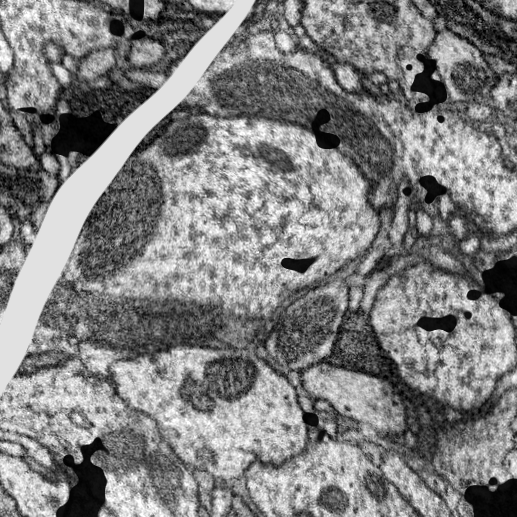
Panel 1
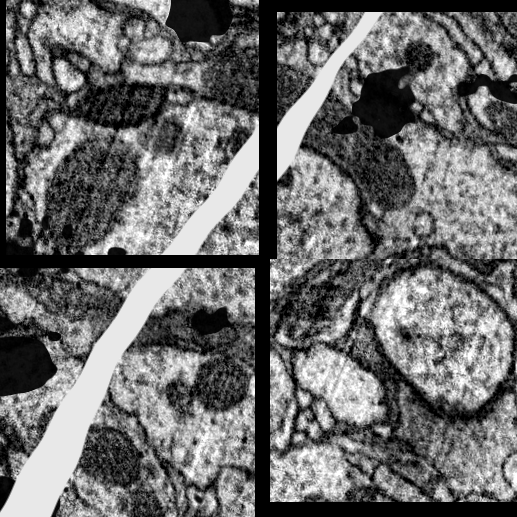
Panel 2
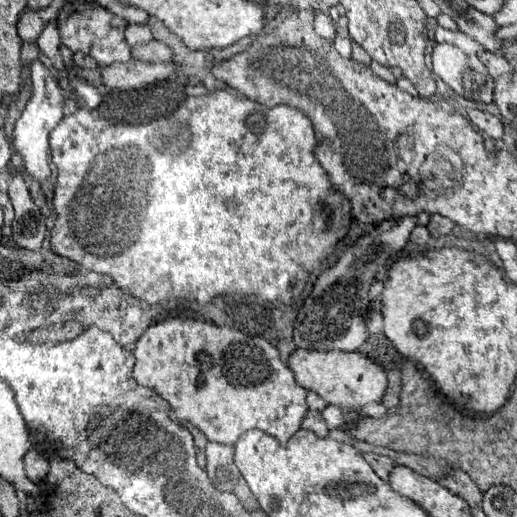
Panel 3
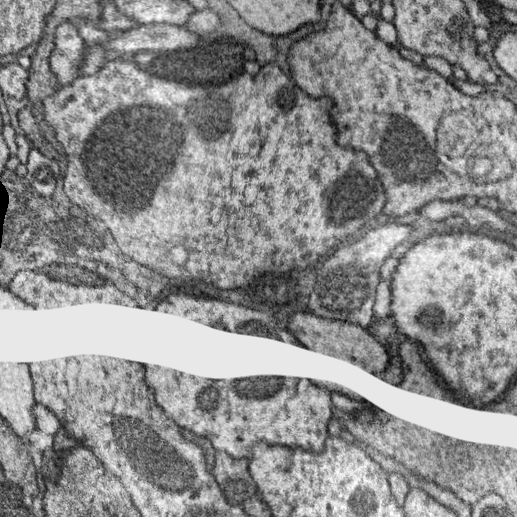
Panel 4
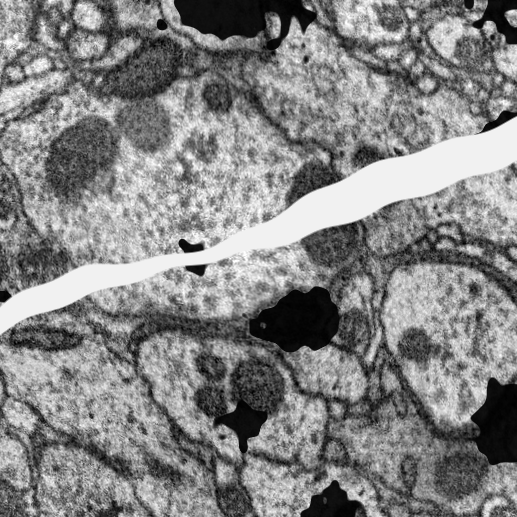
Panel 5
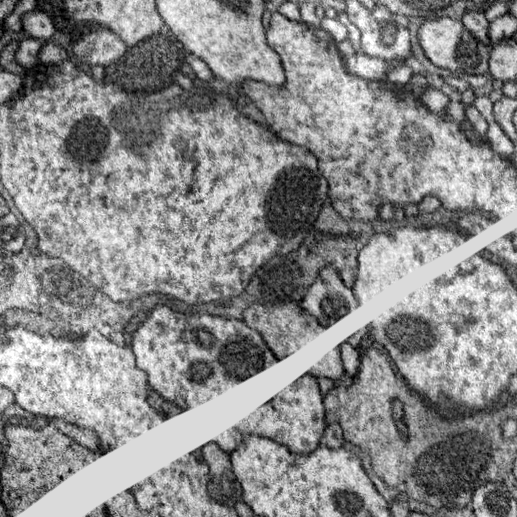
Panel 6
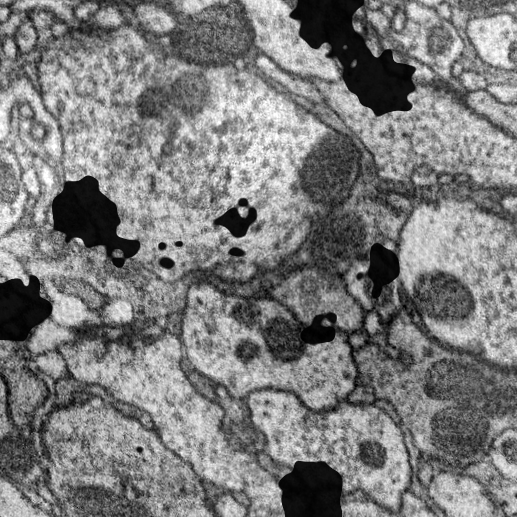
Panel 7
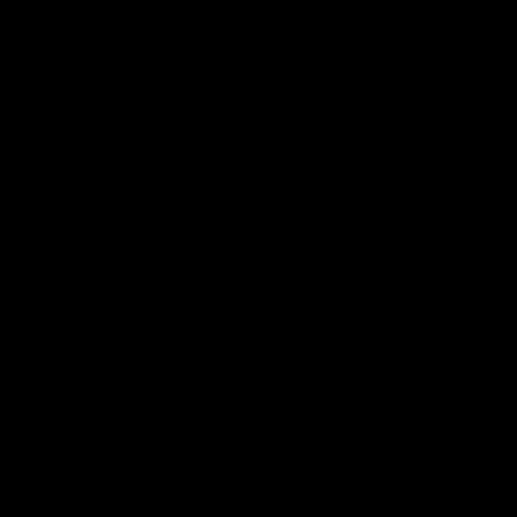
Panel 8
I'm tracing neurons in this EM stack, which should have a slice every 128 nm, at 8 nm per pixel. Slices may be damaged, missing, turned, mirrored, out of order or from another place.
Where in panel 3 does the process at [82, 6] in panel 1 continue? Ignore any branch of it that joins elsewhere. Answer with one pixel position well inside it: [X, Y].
[84, 29]

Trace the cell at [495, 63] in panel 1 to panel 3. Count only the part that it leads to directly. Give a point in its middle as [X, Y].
[495, 64]

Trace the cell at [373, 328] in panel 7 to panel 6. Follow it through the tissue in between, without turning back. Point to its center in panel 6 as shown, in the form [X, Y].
[350, 357]

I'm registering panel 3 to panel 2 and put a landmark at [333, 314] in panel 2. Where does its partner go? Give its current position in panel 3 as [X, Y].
[345, 324]

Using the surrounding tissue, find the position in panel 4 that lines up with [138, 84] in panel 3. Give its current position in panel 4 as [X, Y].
[200, 51]

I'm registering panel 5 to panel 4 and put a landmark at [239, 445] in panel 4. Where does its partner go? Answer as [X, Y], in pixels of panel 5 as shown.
[238, 461]

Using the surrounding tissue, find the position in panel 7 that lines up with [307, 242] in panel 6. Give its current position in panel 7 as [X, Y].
[355, 210]

